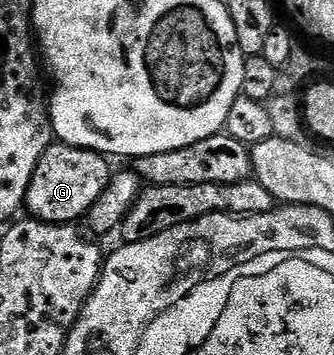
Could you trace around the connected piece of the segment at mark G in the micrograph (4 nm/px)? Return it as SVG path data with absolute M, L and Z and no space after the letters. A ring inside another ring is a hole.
M59 142L49 144L34 170L34 178L28 187L26 208L32 211L29 213L35 219L57 226L71 225L79 216L80 219L87 217L94 202L98 202L98 194L106 190L114 175L114 168L107 163L111 164L101 153L92 152L89 148Z

